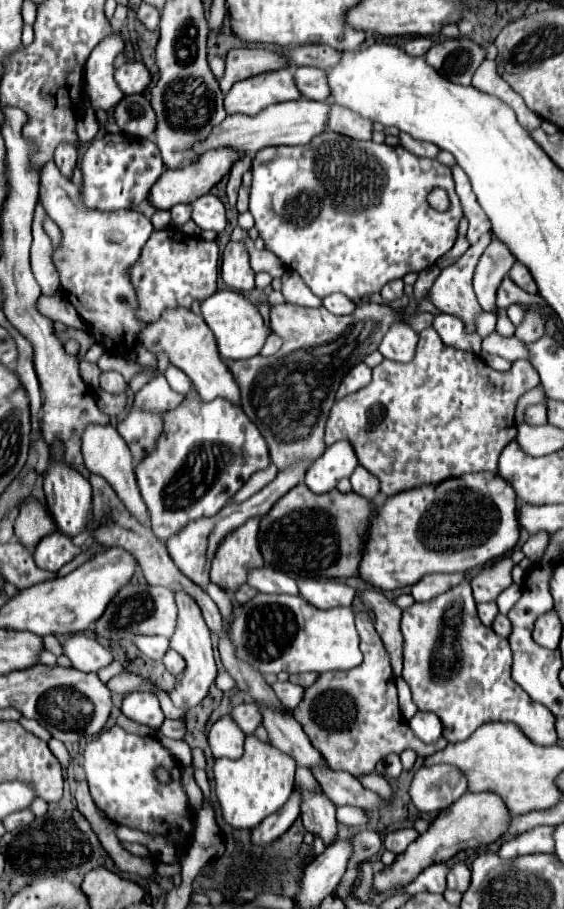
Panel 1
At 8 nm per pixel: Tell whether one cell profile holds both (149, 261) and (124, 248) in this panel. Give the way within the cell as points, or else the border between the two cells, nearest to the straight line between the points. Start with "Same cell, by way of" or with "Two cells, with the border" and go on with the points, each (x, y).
Two cells, with the border (136, 314), (139, 302), (135, 286), (130, 278), (130, 270), (135, 265), (136, 260), (139, 260), (141, 251), (154, 230)

